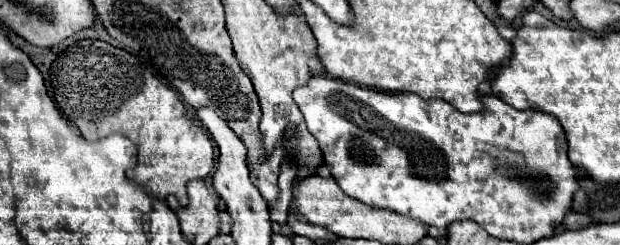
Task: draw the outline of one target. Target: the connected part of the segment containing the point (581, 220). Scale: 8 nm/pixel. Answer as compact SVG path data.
M567 213L567 217L565 217L565 227L567 229L579 229L579 227L585 227L585 225L591 225L591 223L595 223L589 215L579 215L579 213Z

